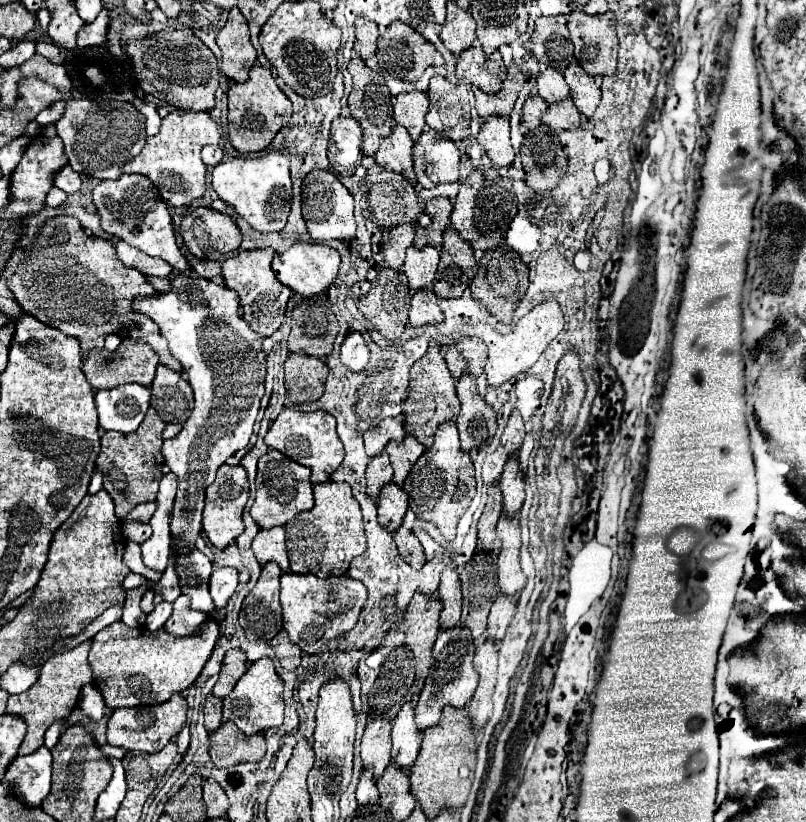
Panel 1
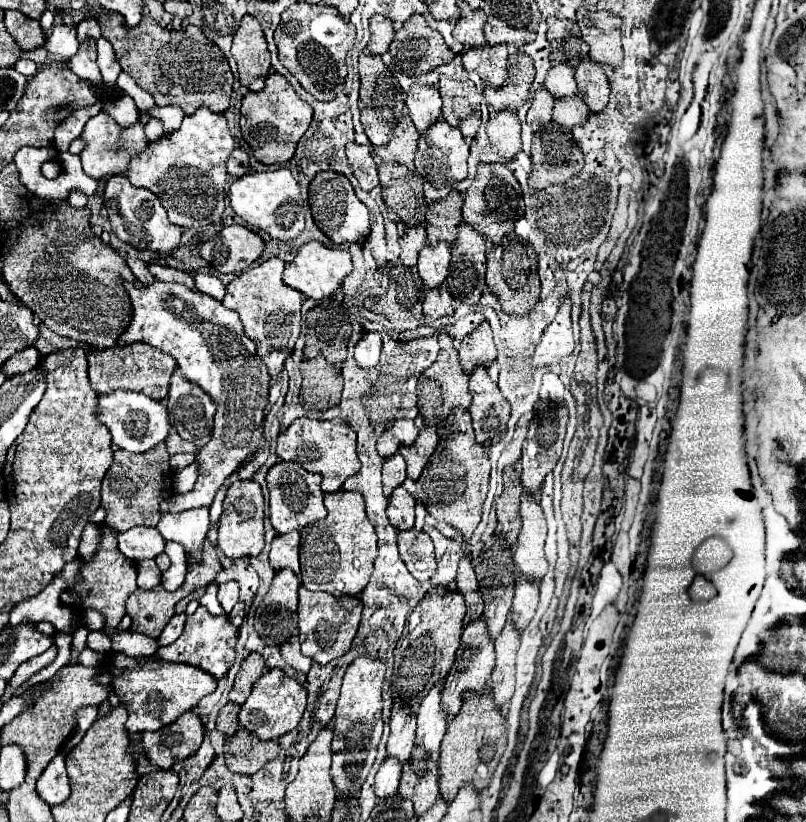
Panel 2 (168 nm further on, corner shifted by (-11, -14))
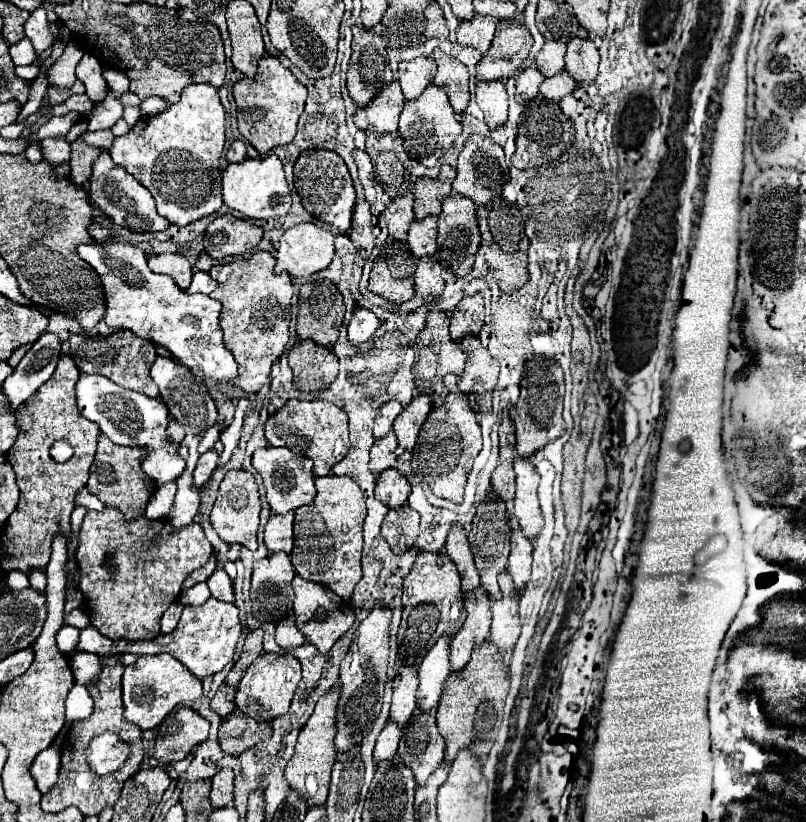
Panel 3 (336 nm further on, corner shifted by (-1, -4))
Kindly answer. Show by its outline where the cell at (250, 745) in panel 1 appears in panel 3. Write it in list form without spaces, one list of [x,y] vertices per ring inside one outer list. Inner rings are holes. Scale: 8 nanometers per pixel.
[[[232,712],[230,716],[226,716],[218,730],[218,742],[226,754],[242,754],[258,742],[268,740],[270,736],[270,724],[250,720],[242,712]]]

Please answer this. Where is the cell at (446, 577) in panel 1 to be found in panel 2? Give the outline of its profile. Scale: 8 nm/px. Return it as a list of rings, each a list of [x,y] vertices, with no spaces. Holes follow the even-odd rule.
[[[464,556],[458,564],[456,584],[458,584],[458,592],[464,596],[466,606],[468,606],[464,624],[468,624],[472,620],[478,620],[482,616],[482,610],[484,610],[484,600],[482,600],[482,594],[480,594],[480,588],[478,588],[474,566],[472,566],[468,556]]]

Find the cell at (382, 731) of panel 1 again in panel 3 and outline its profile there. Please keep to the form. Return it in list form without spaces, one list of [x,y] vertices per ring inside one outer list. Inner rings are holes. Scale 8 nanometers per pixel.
[[[398,672],[398,676],[392,680],[392,706],[390,706],[390,720],[396,722],[400,728],[406,726],[406,722],[412,716],[412,710],[416,708],[416,688],[418,678],[416,672]]]

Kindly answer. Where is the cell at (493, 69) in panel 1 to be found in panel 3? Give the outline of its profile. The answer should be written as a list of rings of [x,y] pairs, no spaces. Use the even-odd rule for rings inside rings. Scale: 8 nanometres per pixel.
[[[476,14],[470,22],[460,22],[458,32],[456,32],[456,40],[460,46],[470,46],[470,48],[476,48],[482,54],[486,54],[490,50],[494,30],[496,30],[494,18],[486,18],[486,16]]]

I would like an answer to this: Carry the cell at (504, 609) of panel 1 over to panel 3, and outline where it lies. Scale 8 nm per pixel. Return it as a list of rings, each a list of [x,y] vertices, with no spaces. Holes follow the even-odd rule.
[[[514,526],[512,536],[510,536],[508,572],[514,580],[516,590],[522,590],[526,586],[526,582],[530,580],[530,568],[532,568],[532,544]]]

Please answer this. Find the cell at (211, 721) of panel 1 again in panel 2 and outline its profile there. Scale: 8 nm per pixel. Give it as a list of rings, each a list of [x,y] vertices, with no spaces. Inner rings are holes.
[[[228,702],[224,708],[220,708],[218,712],[218,718],[216,718],[216,728],[226,734],[226,736],[232,736],[236,730],[238,730],[238,712],[240,712],[240,706],[234,704],[234,702]]]

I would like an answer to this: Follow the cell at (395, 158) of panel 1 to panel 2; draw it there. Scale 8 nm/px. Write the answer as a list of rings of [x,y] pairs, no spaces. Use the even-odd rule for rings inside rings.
[[[404,112],[400,118],[400,124],[396,124],[396,128],[392,130],[388,144],[374,148],[374,154],[384,162],[396,162],[396,164],[408,166],[408,170],[416,170],[412,160],[414,160],[418,136],[420,134],[412,124],[412,120],[408,118],[408,112]]]

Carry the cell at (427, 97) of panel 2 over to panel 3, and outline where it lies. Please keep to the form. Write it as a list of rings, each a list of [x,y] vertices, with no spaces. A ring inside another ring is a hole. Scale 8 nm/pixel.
[[[414,58],[410,62],[398,64],[398,82],[406,100],[416,100],[428,84],[432,84],[436,74],[432,58]]]

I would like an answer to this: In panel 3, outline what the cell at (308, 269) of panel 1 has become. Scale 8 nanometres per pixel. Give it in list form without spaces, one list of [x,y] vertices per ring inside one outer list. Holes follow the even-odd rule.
[[[296,224],[288,228],[280,238],[280,248],[276,250],[274,272],[288,272],[292,278],[308,278],[330,266],[334,258],[334,234],[318,228],[316,224]]]

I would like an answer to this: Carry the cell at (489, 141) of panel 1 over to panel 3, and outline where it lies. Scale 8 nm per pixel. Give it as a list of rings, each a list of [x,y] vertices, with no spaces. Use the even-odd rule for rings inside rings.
[[[502,82],[498,84],[478,84],[476,102],[484,112],[490,130],[496,130],[508,118],[508,96]]]

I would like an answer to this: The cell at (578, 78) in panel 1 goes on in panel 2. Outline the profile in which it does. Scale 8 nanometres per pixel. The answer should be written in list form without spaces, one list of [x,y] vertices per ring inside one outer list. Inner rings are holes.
[[[584,58],[580,66],[576,66],[576,82],[582,100],[588,104],[590,110],[604,110],[608,104],[610,84],[604,74],[604,68],[590,58]]]

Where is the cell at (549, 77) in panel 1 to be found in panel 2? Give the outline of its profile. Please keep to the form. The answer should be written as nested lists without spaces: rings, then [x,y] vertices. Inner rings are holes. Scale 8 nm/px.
[[[554,64],[544,80],[544,86],[554,98],[564,98],[570,94],[578,94],[576,80],[574,80],[574,70],[564,64]]]

